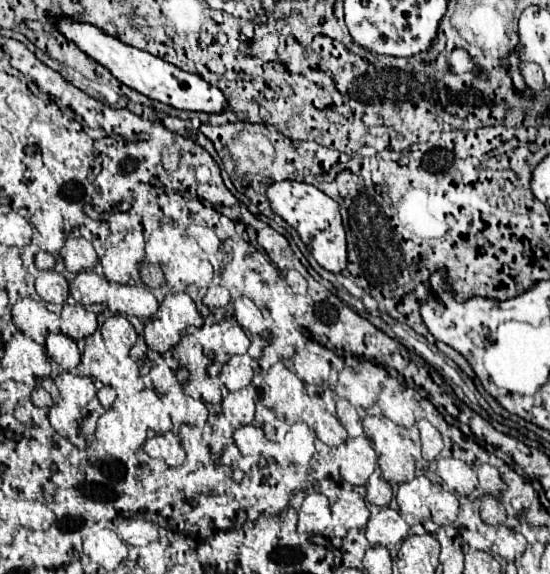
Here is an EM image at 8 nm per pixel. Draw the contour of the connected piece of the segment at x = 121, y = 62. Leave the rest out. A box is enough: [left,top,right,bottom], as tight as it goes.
[47,16,227,112]

